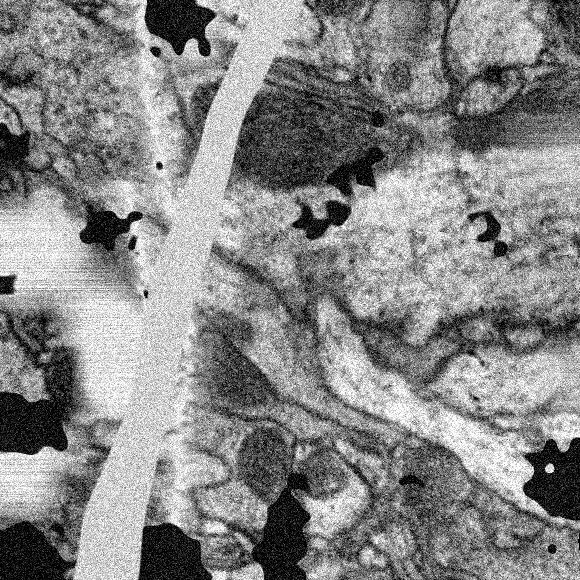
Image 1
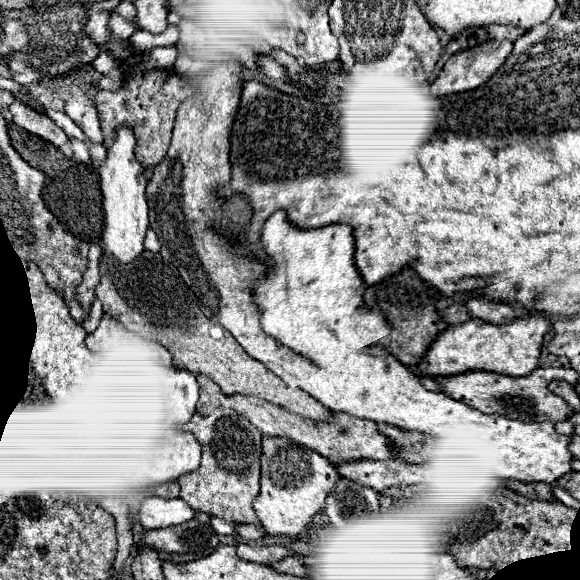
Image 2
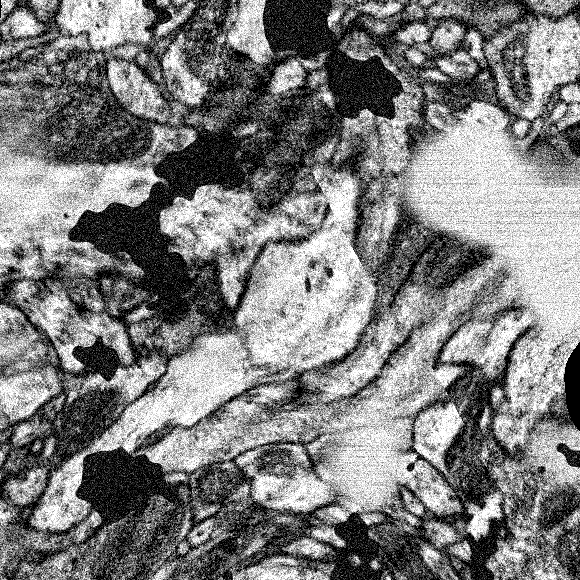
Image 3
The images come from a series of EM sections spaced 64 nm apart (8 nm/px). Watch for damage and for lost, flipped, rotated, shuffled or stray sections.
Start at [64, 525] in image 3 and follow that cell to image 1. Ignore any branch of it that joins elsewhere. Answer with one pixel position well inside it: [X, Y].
[513, 464]

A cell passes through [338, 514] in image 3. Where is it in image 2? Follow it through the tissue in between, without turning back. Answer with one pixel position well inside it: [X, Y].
[249, 532]

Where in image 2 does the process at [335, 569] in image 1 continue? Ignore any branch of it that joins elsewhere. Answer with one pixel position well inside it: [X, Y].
[263, 555]

